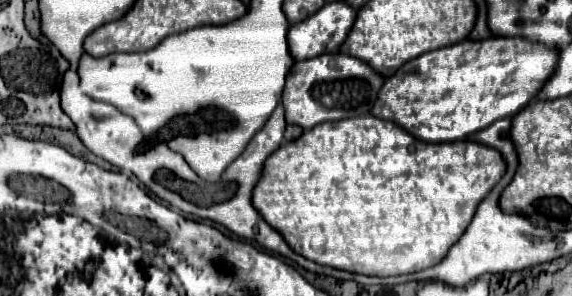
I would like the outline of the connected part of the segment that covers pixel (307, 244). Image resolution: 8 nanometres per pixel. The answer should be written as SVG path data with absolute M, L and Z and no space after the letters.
M361 116L361 118L347 118L341 122L323 122L321 126L315 126L313 130L303 132L301 138L293 142L285 142L277 152L273 152L263 168L261 180L257 182L253 190L253 206L263 214L263 218L283 234L287 244L301 256L323 264L333 266L347 272L367 274L367 276L395 276L395 274L409 274L417 270L425 270L429 266L435 266L445 258L449 248L461 238L469 222L473 220L473 212L477 210L479 202L493 190L493 186L503 178L507 170L505 158L493 150L491 146L471 142L471 140L459 140L459 142L423 142L413 138L407 130L403 130L399 124L381 120L377 116Z

